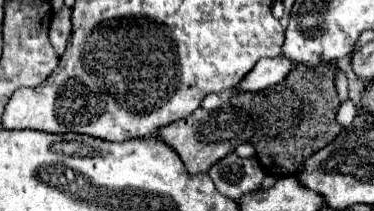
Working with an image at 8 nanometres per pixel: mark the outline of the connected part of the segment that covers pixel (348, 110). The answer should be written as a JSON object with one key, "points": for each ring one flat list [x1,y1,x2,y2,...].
{"points":[[348,98,346,102,342,102,340,112,338,112,338,124,350,124,356,116,356,104]]}

